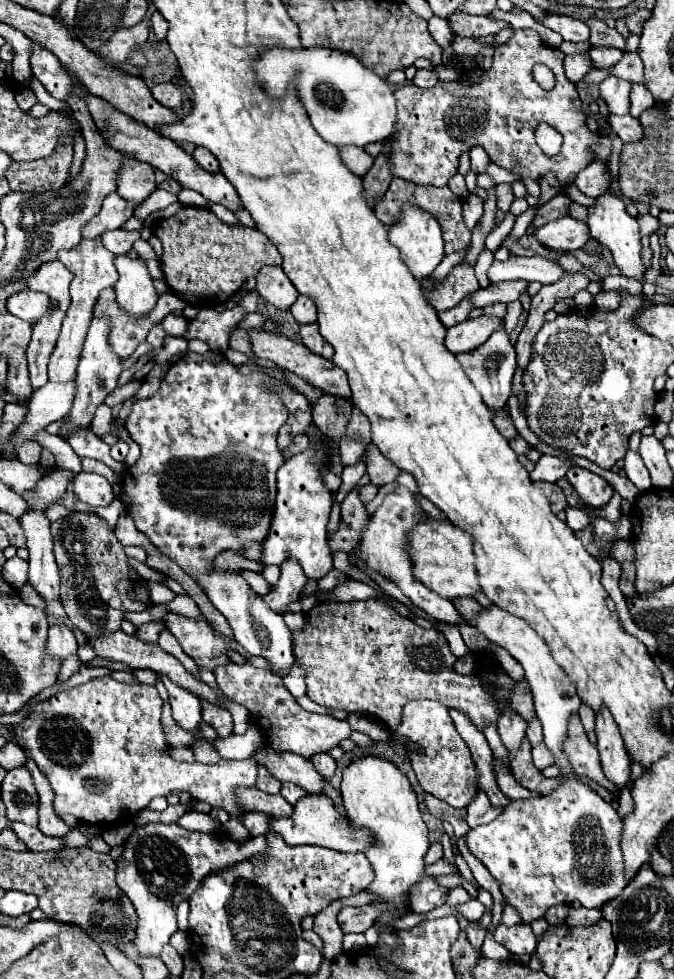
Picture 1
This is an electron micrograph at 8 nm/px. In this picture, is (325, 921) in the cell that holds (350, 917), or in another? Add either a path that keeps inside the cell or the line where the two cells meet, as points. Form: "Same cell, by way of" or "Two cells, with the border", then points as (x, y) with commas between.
Two cells, with the border (345, 934), (342, 932), (342, 929), (338, 924), (337, 917), (342, 908), (352, 907)

